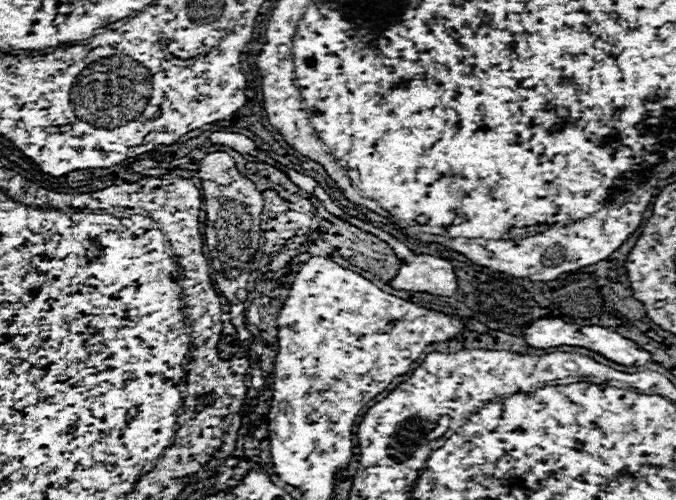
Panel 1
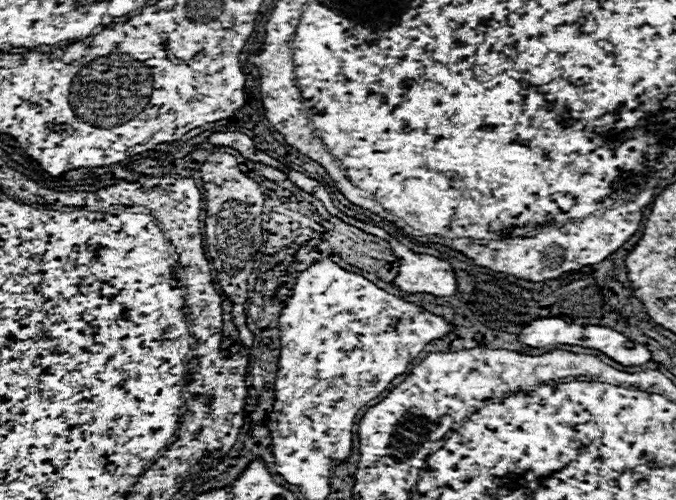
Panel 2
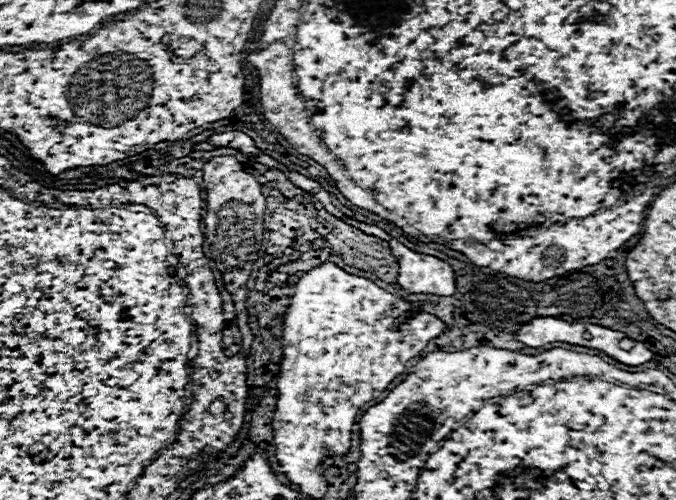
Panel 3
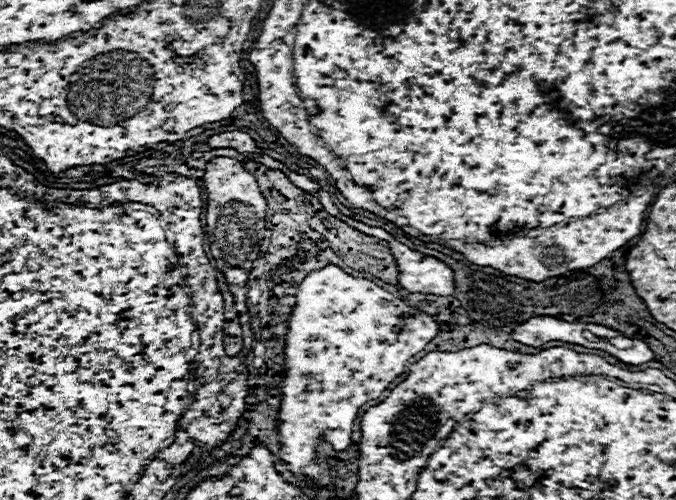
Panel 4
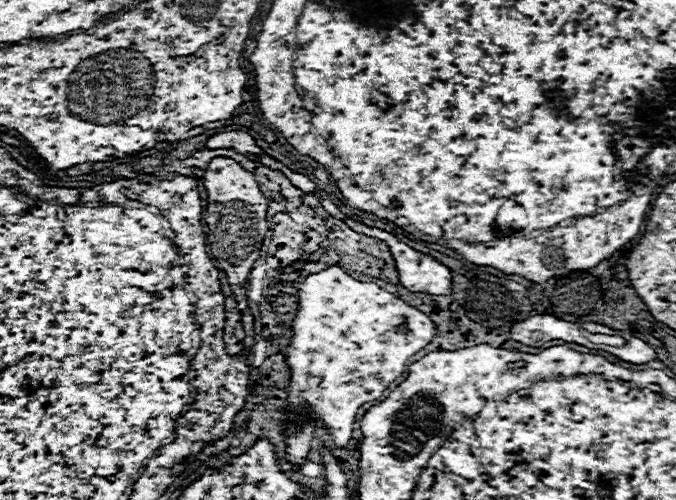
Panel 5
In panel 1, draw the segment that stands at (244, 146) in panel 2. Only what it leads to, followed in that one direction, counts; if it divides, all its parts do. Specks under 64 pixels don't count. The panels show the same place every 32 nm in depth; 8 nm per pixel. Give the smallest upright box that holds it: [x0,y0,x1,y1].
[210,132,254,162]

